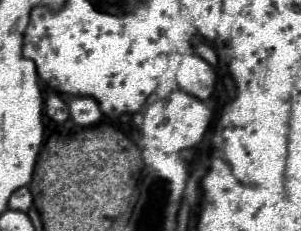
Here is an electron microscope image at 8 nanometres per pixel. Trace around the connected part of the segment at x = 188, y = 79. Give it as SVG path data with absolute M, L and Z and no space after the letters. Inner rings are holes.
M195 53L185 55L183 63L177 69L177 79L183 91L187 91L189 95L201 101L211 99L215 91L215 71L205 59L201 59Z

